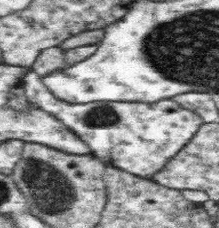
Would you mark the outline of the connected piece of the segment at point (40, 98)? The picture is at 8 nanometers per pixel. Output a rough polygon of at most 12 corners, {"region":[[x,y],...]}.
{"region":[[30,71],[31,104],[104,164],[148,178],[203,124],[172,98],[62,101]]}

